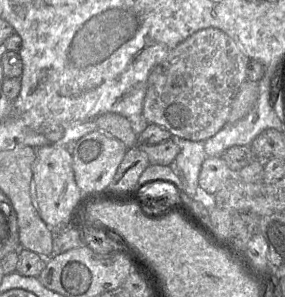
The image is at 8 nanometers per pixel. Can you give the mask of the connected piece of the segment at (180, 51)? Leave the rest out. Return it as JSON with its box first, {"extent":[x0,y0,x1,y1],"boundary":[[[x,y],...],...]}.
{"extent":[142,28,249,141],"boundary":[[[216,28],[199,30],[179,43],[149,74],[142,116],[148,124],[156,124],[177,136],[191,141],[206,141],[228,122],[232,102],[240,85],[247,80],[249,59],[234,40]]]}

